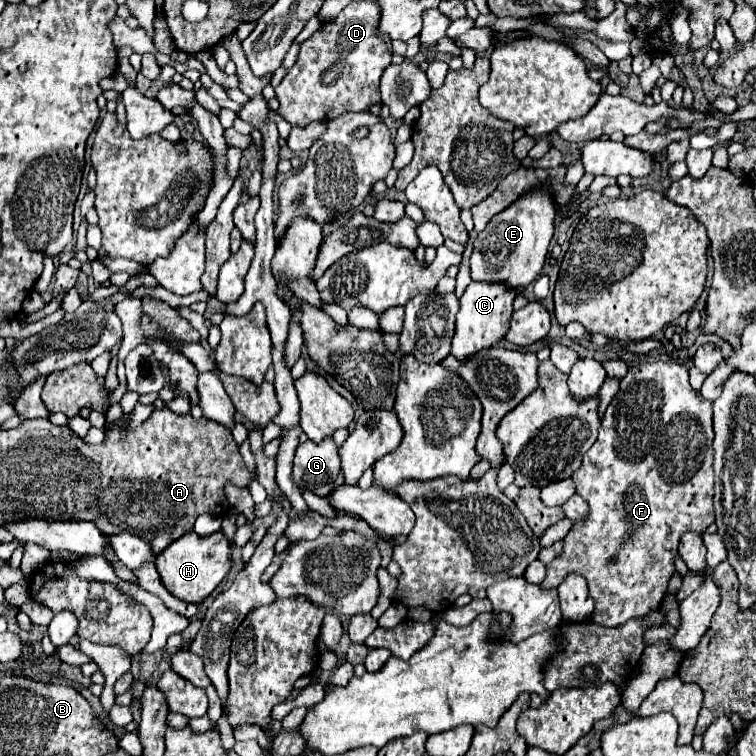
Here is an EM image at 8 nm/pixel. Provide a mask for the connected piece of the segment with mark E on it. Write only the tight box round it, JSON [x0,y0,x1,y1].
[471,190,555,292]

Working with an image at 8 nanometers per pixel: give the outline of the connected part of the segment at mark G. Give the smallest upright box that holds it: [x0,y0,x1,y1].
[293,438,341,496]

